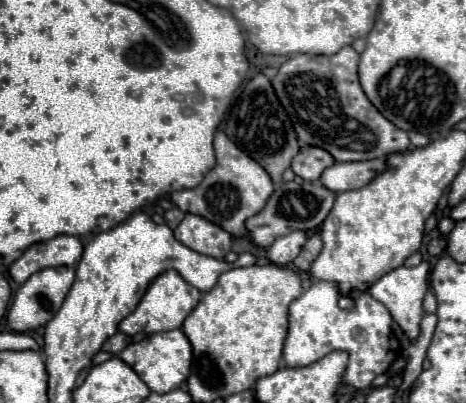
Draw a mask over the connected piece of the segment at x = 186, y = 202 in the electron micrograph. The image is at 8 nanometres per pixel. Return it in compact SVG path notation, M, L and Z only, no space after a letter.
M222 130L214 136L214 150L216 150L216 166L204 176L202 184L192 190L180 190L172 192L174 204L182 212L194 212L198 216L206 216L206 220L218 224L220 228L226 228L232 236L242 236L242 224L246 218L254 216L254 212L260 212L274 192L274 184L268 176L268 172L250 156L246 156Z

